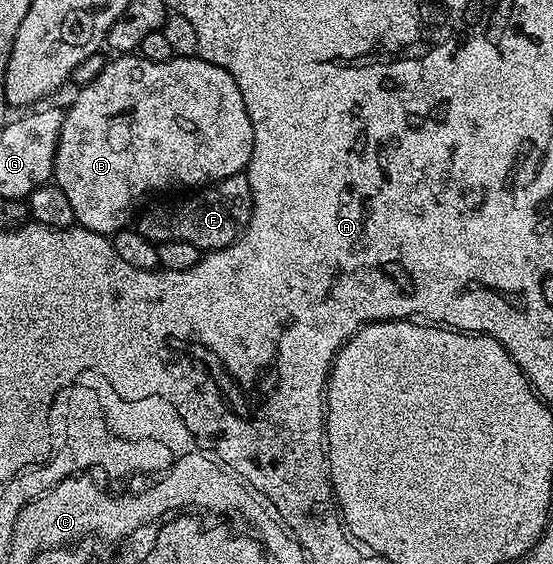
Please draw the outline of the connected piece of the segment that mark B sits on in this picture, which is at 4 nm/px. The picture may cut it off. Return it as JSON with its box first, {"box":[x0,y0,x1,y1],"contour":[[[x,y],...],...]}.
{"box":[52,52,254,236],"contour":[[[126,52],[121,56],[114,56],[114,59],[111,57],[101,74],[91,82],[85,83],[79,90],[82,91],[75,96],[70,111],[67,109],[62,116],[62,127],[60,128],[58,147],[54,157],[52,178],[64,192],[64,196],[68,196],[68,200],[72,204],[75,223],[83,226],[86,230],[113,236],[119,230],[127,229],[135,221],[136,215],[147,205],[146,198],[152,197],[153,194],[162,194],[165,190],[176,189],[177,186],[201,188],[207,184],[219,182],[228,176],[243,173],[252,160],[254,133],[252,132],[252,120],[248,116],[248,108],[244,108],[244,96],[240,96],[240,88],[236,88],[236,80],[232,80],[232,76],[228,76],[228,72],[224,72],[224,68],[220,68],[211,62],[205,62],[202,58],[175,56],[168,59],[167,62],[153,62],[137,53]]]}

